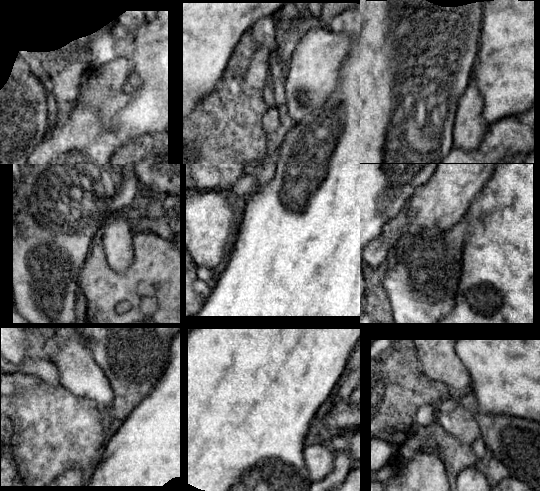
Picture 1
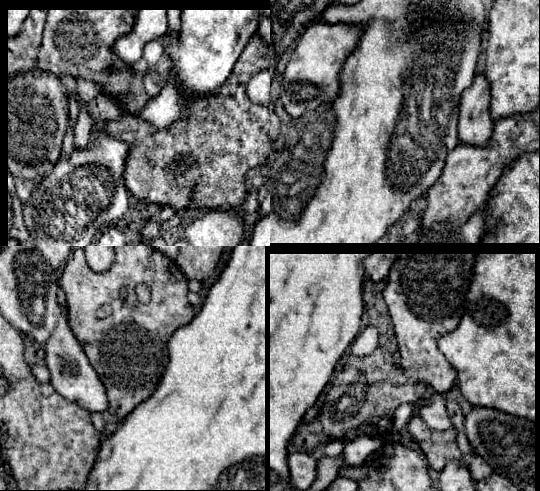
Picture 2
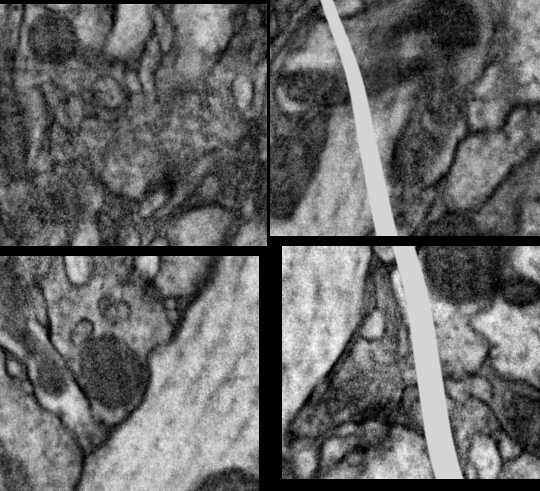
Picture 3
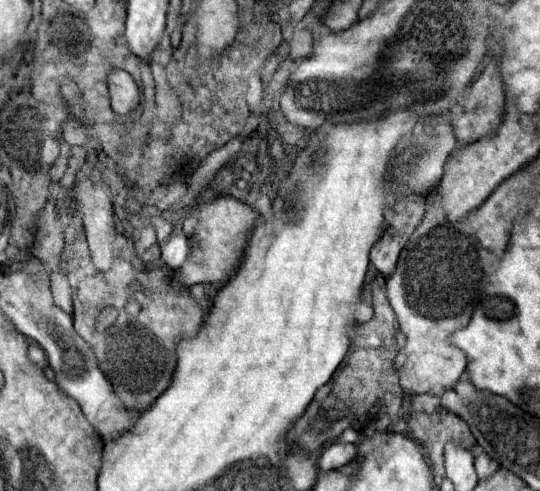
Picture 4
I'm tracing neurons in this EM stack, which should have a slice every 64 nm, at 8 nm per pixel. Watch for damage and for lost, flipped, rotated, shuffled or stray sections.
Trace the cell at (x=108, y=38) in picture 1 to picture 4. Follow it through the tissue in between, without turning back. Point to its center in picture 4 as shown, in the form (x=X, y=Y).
(x=147, y=8)

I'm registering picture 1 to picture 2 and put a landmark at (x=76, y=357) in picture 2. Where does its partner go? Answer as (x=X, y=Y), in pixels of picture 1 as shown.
(x=82, y=353)

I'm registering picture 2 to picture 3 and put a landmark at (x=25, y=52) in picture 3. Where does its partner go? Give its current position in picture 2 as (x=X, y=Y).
(x=49, y=53)

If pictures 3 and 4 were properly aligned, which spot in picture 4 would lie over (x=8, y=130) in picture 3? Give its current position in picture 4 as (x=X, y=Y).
(x=23, y=123)

